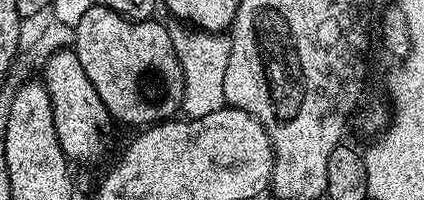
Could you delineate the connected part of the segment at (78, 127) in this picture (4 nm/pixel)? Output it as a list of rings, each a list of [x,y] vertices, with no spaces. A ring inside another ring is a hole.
[[[62,48],[53,52],[42,65],[42,82],[50,94],[50,106],[54,114],[54,130],[58,130],[58,142],[69,161],[88,164],[104,152],[104,131],[110,125],[108,108],[98,98],[94,82],[86,78],[78,54],[71,48]]]

